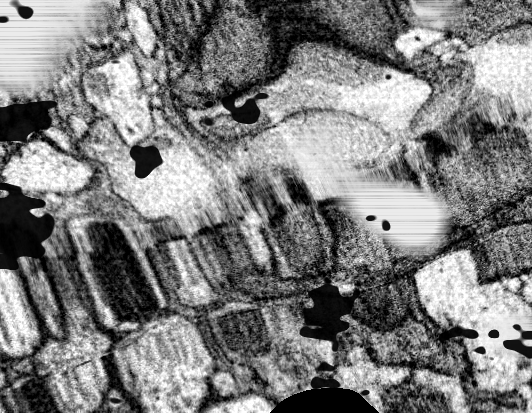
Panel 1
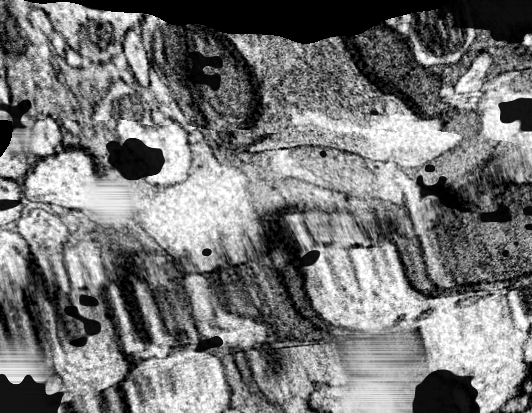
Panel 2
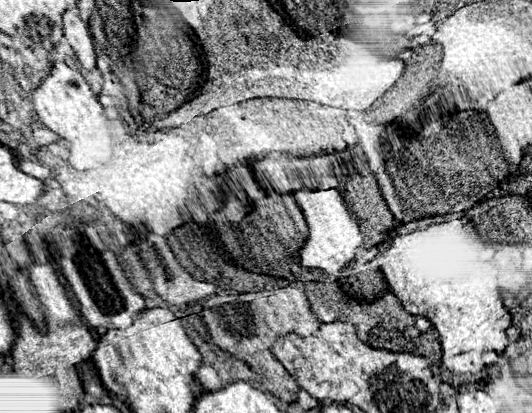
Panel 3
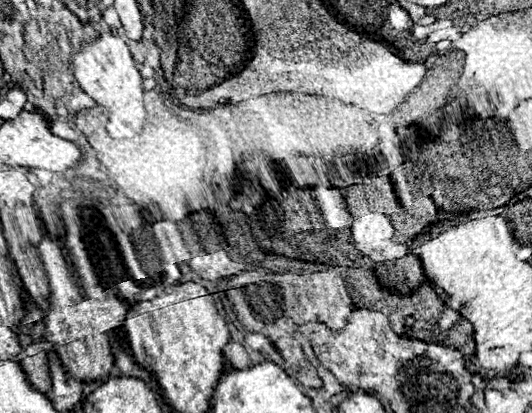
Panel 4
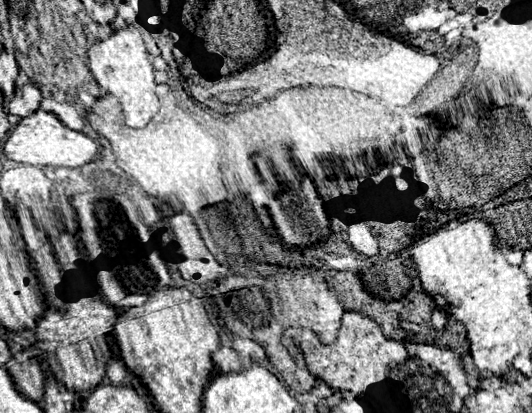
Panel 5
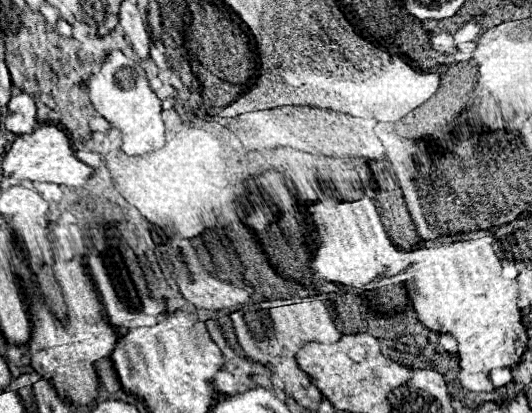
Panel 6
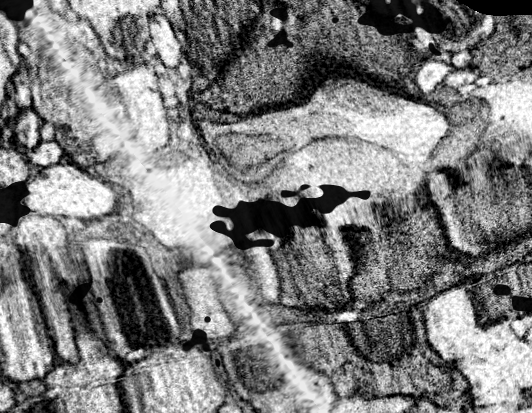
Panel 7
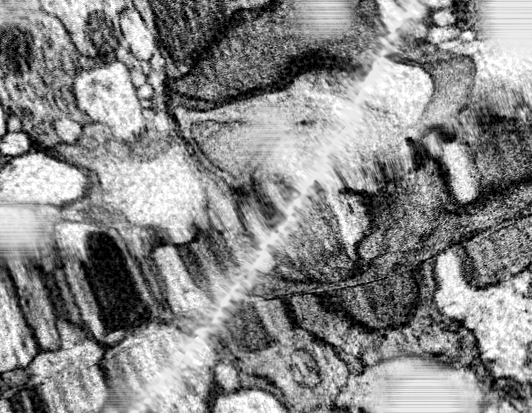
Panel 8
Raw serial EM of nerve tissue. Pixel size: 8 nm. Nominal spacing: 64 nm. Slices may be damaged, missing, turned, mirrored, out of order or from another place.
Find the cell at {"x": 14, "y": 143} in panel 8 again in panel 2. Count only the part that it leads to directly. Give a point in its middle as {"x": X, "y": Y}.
{"x": 46, "y": 137}

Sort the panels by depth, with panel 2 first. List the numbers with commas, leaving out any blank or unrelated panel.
2, 6, 3, 4, 5, 1, 7, 8

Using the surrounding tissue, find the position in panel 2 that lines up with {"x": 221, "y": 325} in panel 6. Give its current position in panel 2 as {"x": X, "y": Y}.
{"x": 232, "y": 362}

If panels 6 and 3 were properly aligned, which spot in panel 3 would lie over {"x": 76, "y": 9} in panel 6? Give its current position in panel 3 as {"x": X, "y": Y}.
{"x": 19, "y": 24}

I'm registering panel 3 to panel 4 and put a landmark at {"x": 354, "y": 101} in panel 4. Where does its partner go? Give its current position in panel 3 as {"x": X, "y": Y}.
{"x": 333, "y": 103}

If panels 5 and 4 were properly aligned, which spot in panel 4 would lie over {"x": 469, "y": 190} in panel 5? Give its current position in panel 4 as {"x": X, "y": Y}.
{"x": 481, "y": 189}

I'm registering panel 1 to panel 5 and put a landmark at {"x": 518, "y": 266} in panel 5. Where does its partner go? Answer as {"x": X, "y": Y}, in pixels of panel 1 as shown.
{"x": 515, "y": 288}

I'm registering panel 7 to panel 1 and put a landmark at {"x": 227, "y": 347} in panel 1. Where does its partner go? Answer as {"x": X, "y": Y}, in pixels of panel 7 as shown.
{"x": 238, "y": 381}

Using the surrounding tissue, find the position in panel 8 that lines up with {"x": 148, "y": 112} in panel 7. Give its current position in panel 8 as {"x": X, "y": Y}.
{"x": 124, "y": 106}

